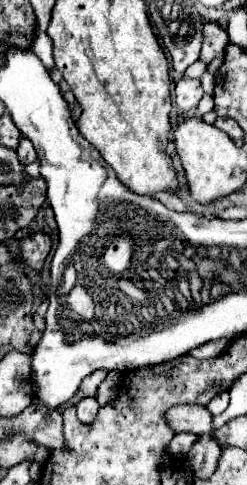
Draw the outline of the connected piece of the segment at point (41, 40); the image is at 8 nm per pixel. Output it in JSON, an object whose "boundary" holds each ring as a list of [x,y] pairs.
{"boundary":[[[38,33],[34,43],[32,43],[32,53],[36,53],[36,57],[42,61],[42,65],[46,67],[46,71],[52,73],[54,65],[54,55],[52,55],[52,39],[46,33]]]}

